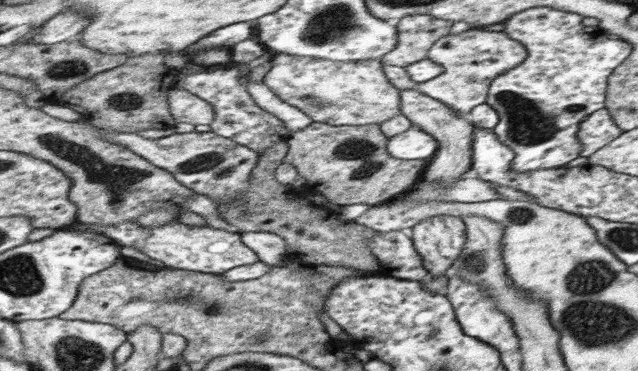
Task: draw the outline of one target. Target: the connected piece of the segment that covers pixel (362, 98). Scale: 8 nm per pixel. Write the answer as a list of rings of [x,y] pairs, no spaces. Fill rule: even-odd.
[[[272,53],[270,57],[272,67],[264,76],[263,81],[272,89],[280,100],[298,107],[308,115],[313,122],[334,124],[338,126],[369,126],[382,124],[394,116],[401,114],[400,89],[389,80],[382,68],[380,59],[362,61],[332,61],[314,59],[307,56]]]

